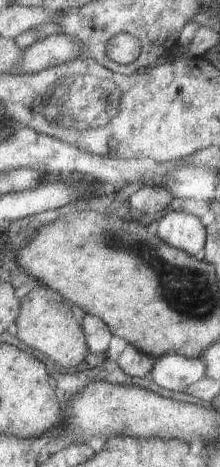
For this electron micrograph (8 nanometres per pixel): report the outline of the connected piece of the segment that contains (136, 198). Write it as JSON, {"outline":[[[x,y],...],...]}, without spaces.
{"outline":[[[149,184],[138,189],[128,197],[126,208],[130,208],[134,214],[154,214],[160,212],[172,204],[174,197],[164,185]]]}

